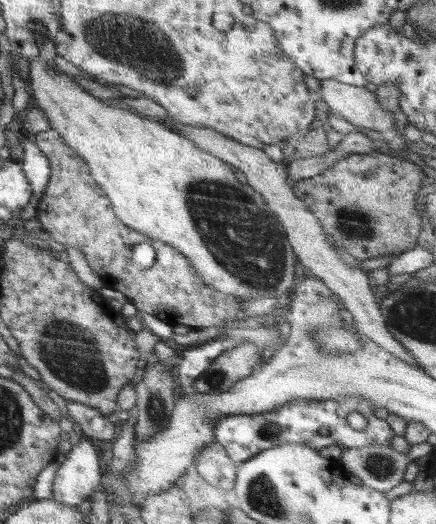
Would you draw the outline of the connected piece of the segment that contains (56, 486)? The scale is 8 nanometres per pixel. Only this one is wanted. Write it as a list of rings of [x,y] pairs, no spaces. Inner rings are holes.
[[[80,434],[80,441],[67,451],[67,459],[60,464],[52,485],[53,499],[63,501],[65,505],[79,505],[88,500],[95,490],[100,488],[102,480],[99,456],[90,437]]]

